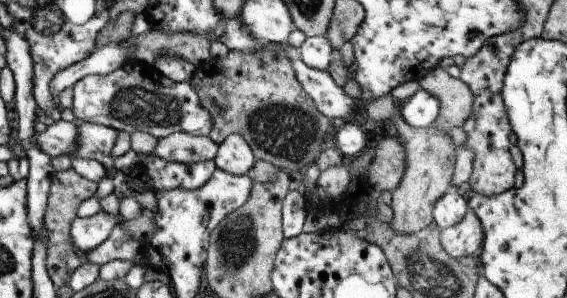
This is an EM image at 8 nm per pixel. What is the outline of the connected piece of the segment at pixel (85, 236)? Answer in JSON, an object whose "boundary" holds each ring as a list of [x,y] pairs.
{"boundary":[[[104,210],[98,211],[91,217],[76,217],[71,224],[69,233],[74,244],[87,253],[100,246],[112,232],[112,229],[120,222],[124,222],[123,216],[118,214],[108,214]]]}

